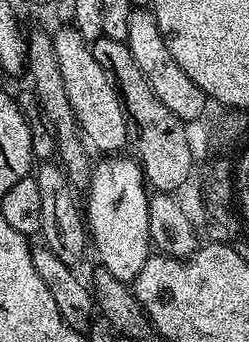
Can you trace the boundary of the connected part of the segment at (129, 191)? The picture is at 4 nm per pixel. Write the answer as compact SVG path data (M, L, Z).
M102 158L93 165L86 204L84 200L84 218L92 235L92 248L98 251L101 267L112 278L123 282L132 282L144 270L144 262L152 254L148 210L150 196L146 177L142 175L142 166L137 159Z

